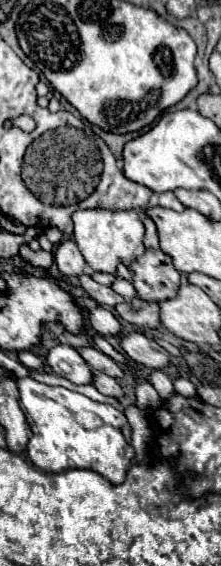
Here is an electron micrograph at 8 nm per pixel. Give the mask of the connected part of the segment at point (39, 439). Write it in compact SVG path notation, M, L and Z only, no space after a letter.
M32 377L18 379L20 407L26 415L32 437L28 441L28 459L46 473L64 469L90 469L110 483L122 483L134 459L130 443L130 423L126 415L112 405L98 403L86 395L52 387Z

